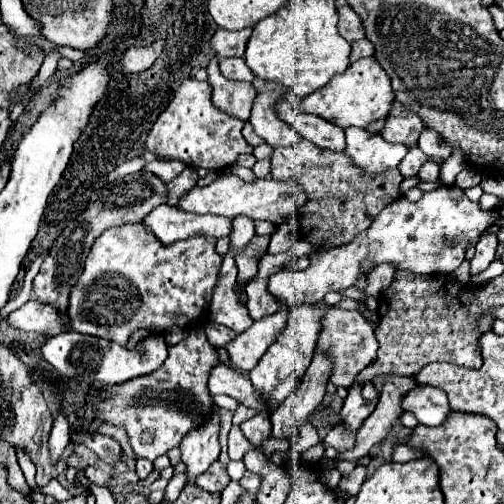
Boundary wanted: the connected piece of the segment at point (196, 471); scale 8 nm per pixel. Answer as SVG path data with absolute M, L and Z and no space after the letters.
M214 411L212 419L188 433L182 443L180 443L180 459L186 465L186 485L194 485L196 477L200 477L212 461L218 459L220 455L220 445L218 445L218 413Z

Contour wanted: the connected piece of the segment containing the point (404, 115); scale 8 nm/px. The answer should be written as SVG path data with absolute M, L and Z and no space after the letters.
M394 103L392 113L386 117L382 137L384 137L384 141L402 143L410 149L410 147L416 147L416 141L418 141L422 129L424 129L424 125L422 125L420 117L416 117L412 111L404 109L400 103Z

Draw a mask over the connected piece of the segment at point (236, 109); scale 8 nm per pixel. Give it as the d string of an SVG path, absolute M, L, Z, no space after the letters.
M216 55L210 59L206 71L208 71L208 83L214 89L212 103L222 111L226 111L228 115L248 121L256 87L244 81L228 81L228 77L220 73L220 63Z

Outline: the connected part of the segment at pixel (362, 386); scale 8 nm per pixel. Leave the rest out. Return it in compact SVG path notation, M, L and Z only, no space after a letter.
M354 383L348 389L348 397L340 411L340 427L348 431L358 431L366 417L374 411L378 403L378 391L372 383Z

